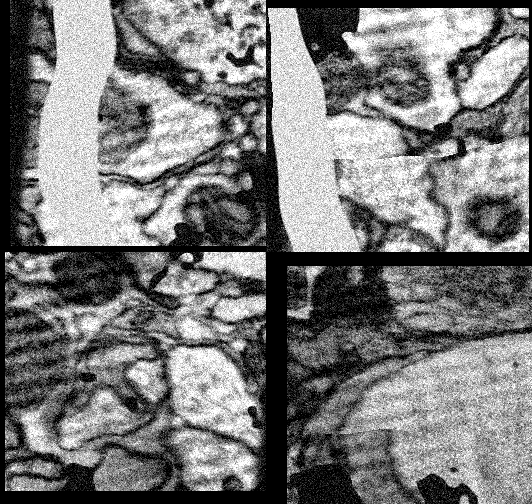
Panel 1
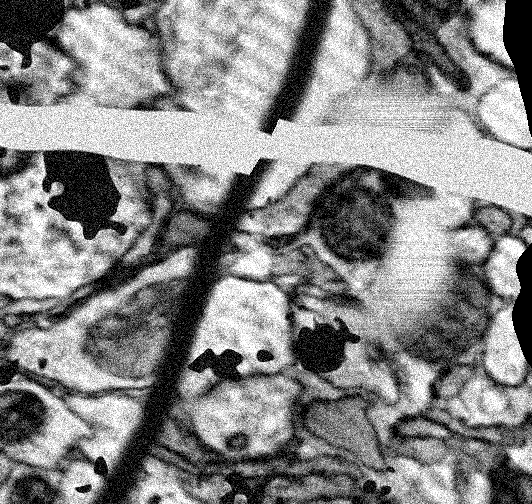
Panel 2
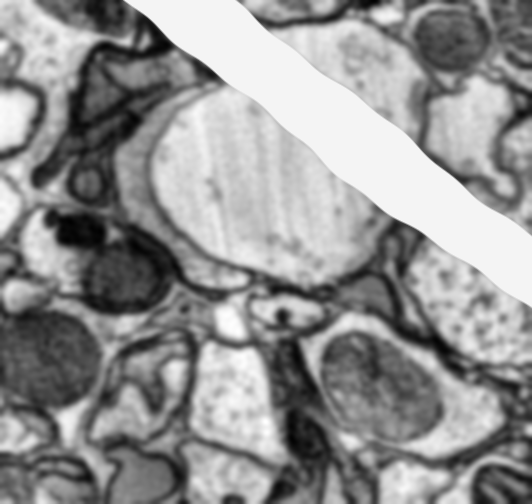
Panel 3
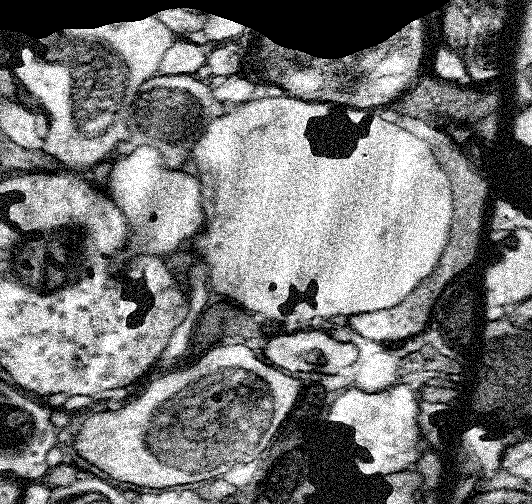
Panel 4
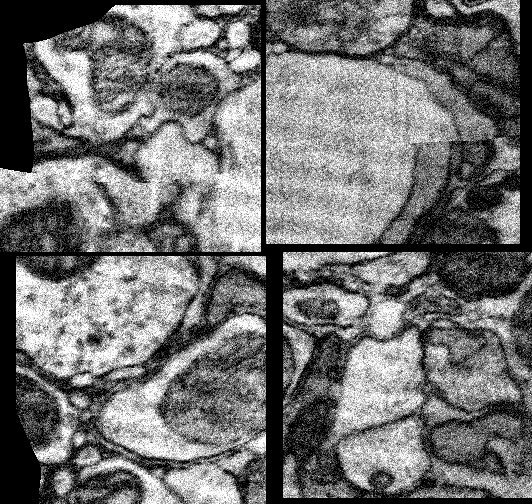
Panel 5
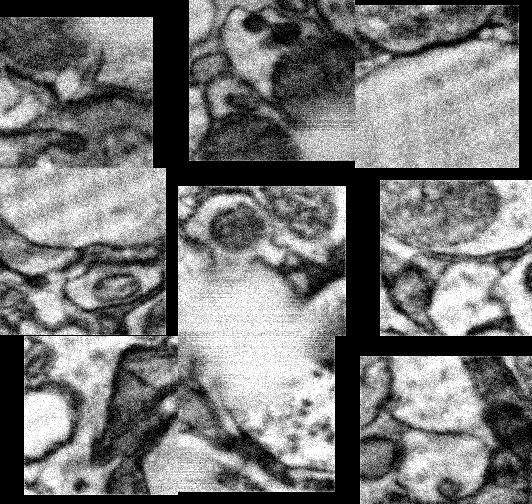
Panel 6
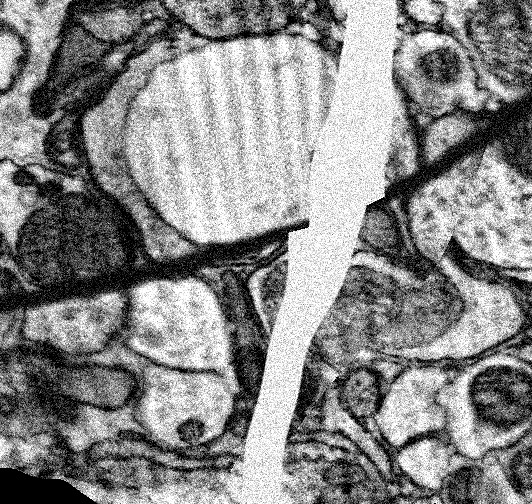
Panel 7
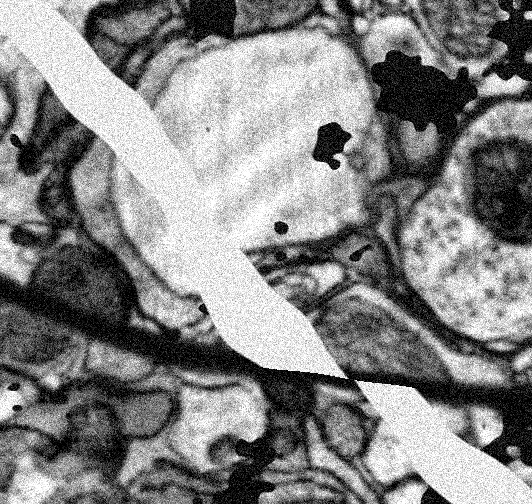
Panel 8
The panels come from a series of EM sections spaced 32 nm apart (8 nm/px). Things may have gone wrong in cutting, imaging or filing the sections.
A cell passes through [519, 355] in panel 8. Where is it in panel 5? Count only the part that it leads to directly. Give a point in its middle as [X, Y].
[79, 398]

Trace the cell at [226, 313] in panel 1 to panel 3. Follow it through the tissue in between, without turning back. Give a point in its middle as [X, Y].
[286, 308]

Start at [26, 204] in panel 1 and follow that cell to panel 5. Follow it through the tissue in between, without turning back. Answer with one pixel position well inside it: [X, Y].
[233, 464]

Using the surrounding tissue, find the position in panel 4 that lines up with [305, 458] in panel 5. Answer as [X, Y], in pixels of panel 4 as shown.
[279, 503]

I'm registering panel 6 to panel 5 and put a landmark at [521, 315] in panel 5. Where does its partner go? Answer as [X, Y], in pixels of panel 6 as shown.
[291, 149]

